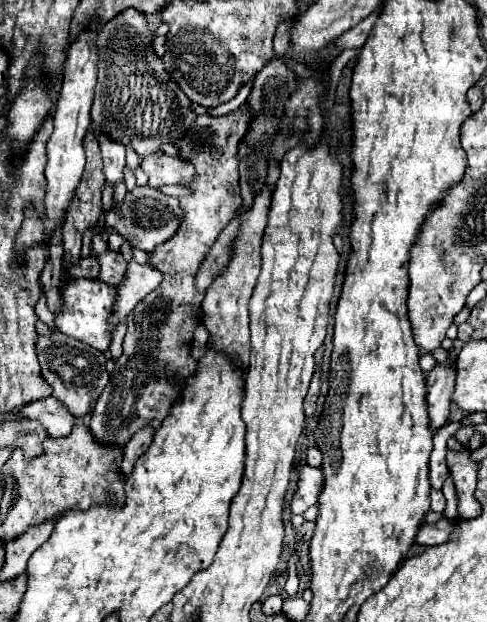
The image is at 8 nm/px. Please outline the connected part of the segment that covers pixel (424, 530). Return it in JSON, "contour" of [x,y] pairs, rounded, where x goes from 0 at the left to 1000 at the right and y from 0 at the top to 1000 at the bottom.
{"contour":[[[912,831],[891,844],[871,841],[871,847],[862,847],[862,854],[854,860],[854,873],[875,876],[875,879],[908,876],[908,873],[920,870],[932,847],[936,847],[936,838],[924,838],[924,834],[912,834]]]}

